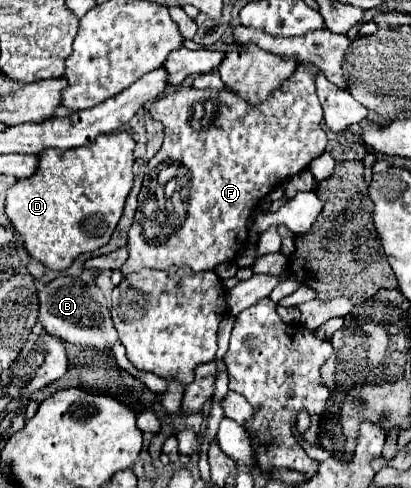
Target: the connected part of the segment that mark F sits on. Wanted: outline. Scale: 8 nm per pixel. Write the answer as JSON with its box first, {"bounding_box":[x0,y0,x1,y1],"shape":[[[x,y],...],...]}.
{"bounding_box":[121,64,327,276],"shape":[[[299,64],[293,76],[285,80],[285,86],[261,104],[261,108],[249,108],[249,104],[237,100],[227,88],[179,88],[153,102],[151,116],[165,124],[165,142],[145,166],[139,208],[129,228],[129,260],[121,268],[123,276],[141,272],[143,268],[167,270],[171,266],[189,266],[195,272],[205,272],[215,270],[219,264],[233,262],[239,256],[247,244],[249,222],[257,204],[269,196],[271,188],[285,182],[287,176],[305,170],[309,162],[327,148],[327,132],[321,124],[323,110],[315,94],[317,72],[313,64]]]}

